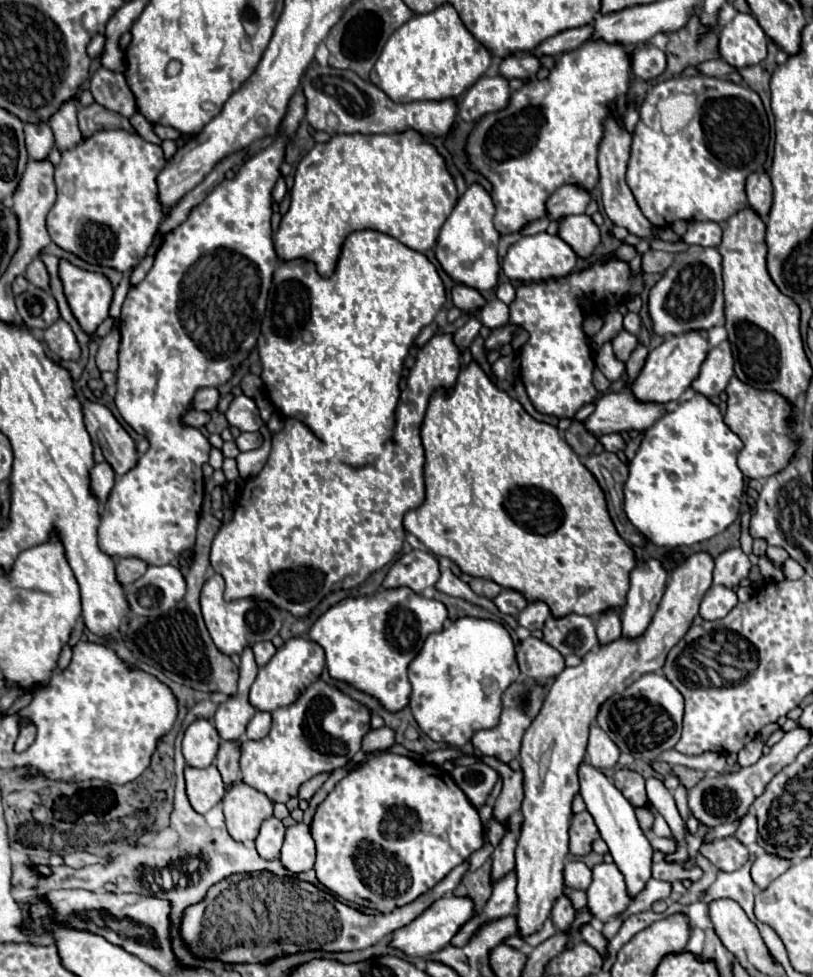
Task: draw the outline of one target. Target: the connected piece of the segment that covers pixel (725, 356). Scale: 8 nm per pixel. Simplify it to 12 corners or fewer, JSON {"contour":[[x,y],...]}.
{"contour":[[731,343],[713,347],[693,391],[719,395],[733,377]]}

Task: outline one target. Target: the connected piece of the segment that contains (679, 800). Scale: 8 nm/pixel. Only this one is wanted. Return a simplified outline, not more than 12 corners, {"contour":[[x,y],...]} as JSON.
{"contour":[[679,785],[673,797],[681,817],[687,821],[687,789]]}

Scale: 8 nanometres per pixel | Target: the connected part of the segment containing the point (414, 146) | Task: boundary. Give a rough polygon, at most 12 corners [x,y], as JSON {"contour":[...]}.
{"contour":[[415,129],[333,135],[275,235],[323,277],[351,231],[429,251],[459,199]]}

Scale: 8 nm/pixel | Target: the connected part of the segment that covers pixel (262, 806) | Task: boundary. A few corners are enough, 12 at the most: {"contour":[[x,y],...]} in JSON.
{"contour":[[245,781],[225,789],[223,813],[235,841],[253,841],[273,815],[265,793]]}

